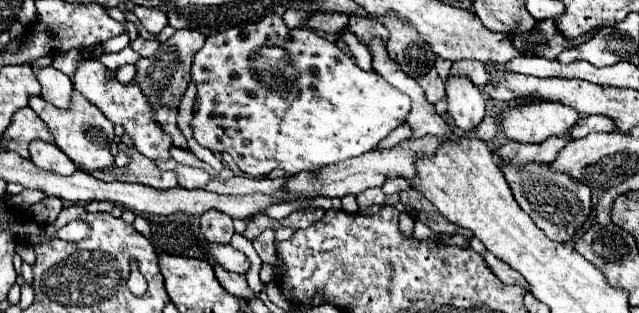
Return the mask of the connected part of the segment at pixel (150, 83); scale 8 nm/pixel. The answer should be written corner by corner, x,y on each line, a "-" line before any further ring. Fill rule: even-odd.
176,30
172,38
168,38
166,42
160,44
160,48
156,50
156,54
148,56
148,58
140,58
136,62
136,76
134,82
140,86
142,94
148,96
148,102
154,108
154,120
162,126
162,130
172,136
172,142
176,148
188,150
186,138
180,132
178,124
176,124
176,116
178,116
178,104
188,88
190,82
190,66
194,60
194,54
202,48
204,44
204,36
196,30

